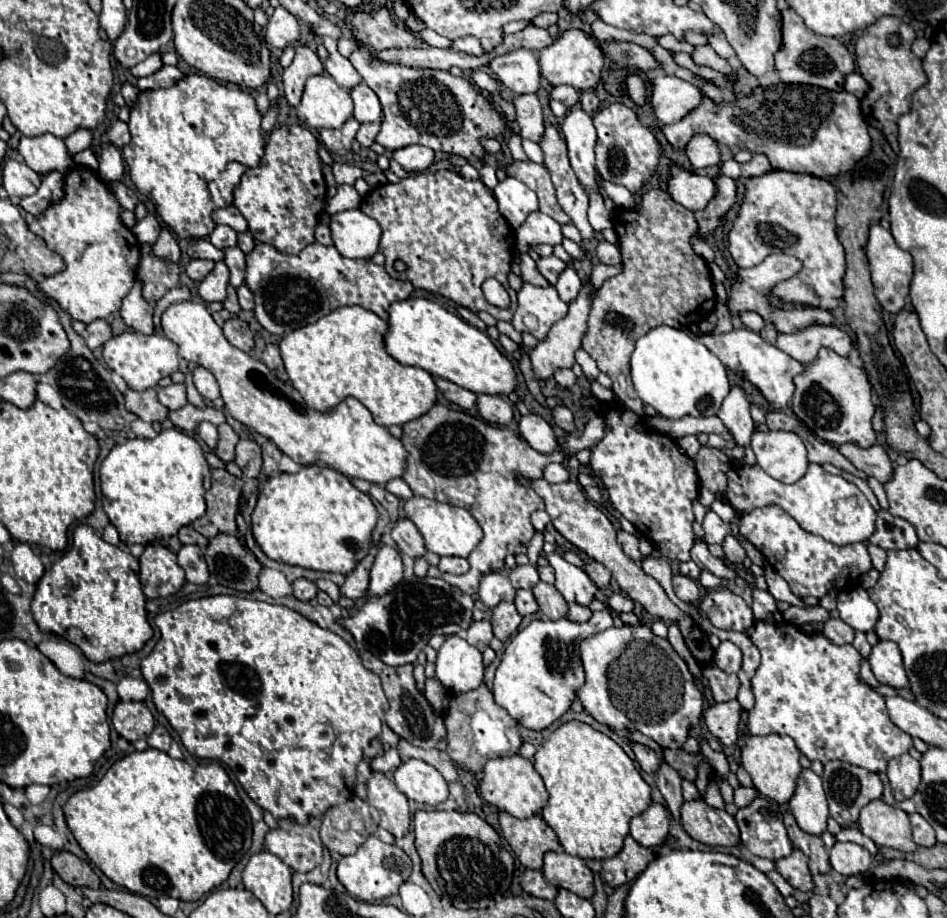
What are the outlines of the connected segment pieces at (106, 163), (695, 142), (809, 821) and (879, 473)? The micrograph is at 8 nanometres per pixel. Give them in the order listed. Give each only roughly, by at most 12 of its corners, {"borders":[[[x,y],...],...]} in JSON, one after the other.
{"borders":[[[104,144],[98,174],[120,182],[124,160],[116,146]],[[706,134],[694,136],[686,154],[692,168],[720,162],[716,142]],[[802,768],[790,810],[808,834],[826,832],[822,780]],[[838,446],[858,470],[880,484],[892,478],[892,462],[882,446]]]}

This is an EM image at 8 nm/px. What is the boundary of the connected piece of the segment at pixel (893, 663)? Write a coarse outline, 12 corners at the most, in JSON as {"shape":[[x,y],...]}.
{"shape":[[880,640],[868,658],[880,684],[908,686],[896,642]]}

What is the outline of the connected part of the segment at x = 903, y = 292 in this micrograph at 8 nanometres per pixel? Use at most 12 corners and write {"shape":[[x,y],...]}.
{"shape":[[870,226],[866,256],[888,312],[908,300],[912,256],[890,230]]}

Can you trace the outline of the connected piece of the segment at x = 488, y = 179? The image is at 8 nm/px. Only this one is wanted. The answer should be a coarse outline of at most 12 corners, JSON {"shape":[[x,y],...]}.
{"shape":[[480,166],[480,180],[492,190],[498,184],[496,168]]}

